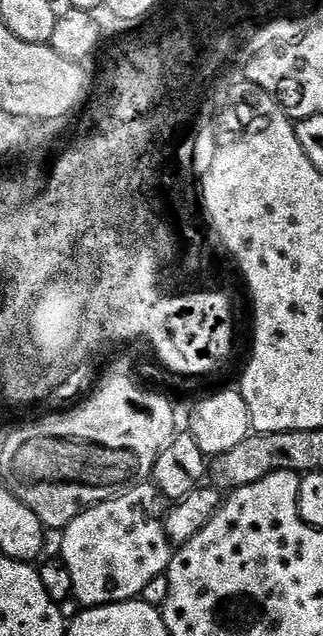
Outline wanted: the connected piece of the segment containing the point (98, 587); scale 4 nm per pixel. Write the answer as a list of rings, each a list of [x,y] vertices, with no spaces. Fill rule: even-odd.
[[[151,481],[142,482],[133,490],[119,494],[105,502],[87,507],[70,524],[65,526],[60,538],[60,558],[68,569],[72,590],[81,607],[109,606],[111,602],[130,602],[139,599],[150,580],[161,577],[172,560],[174,547],[168,541],[163,520],[166,513],[166,499]]]

